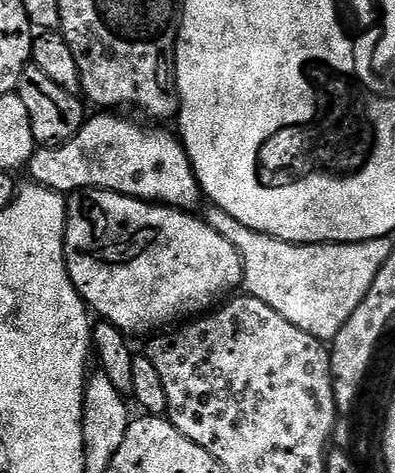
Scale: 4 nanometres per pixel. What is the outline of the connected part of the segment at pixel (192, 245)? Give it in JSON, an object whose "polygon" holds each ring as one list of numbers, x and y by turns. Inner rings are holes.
{"polygon":[[92,189,89,191,70,192,65,199,63,252,67,258,69,277,77,289,77,293,83,298,88,308,90,308,96,316,99,314,98,318,100,320,109,322,115,326,117,330,134,337,134,335,143,335,146,331,155,333,160,329,170,328,180,321,187,321,192,317,202,316,208,309,214,308,220,301,226,300,228,296,234,292,231,290,233,290,235,286,238,288,240,284,242,284,243,265,245,262,244,256,239,256,238,249,235,248,221,232,214,231,209,224,202,223,201,220,194,219,195,217,194,214,178,210,174,207,164,207,162,205,148,203,141,199,134,199,128,195,122,195,116,191,97,191]]}

